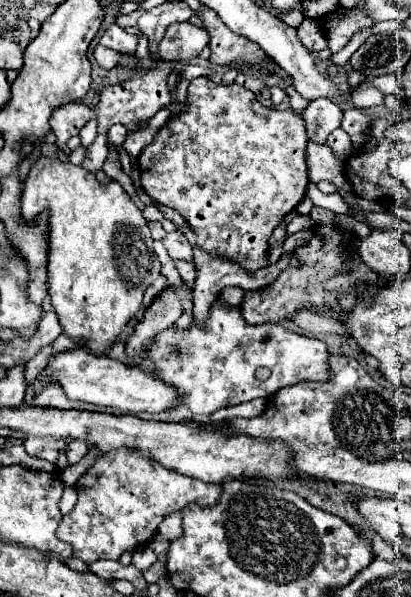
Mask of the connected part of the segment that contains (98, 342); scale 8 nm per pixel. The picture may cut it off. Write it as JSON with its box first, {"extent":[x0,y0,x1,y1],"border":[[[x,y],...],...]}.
{"extent":[21,155,161,355],"border":[[[41,155],[23,183],[21,219],[33,223],[43,211],[49,211],[47,291],[53,309],[67,337],[103,355],[139,311],[147,287],[161,275],[147,221],[115,179],[101,183],[83,167]]]}

